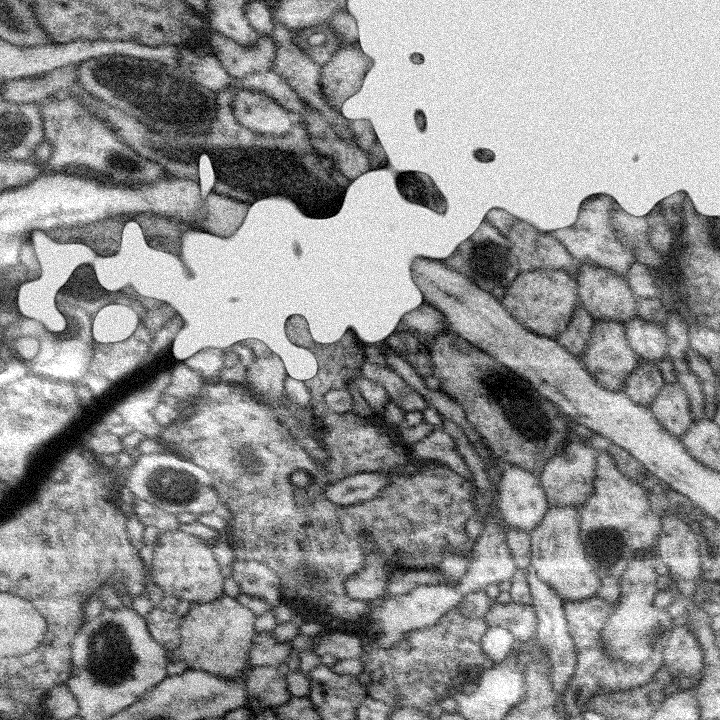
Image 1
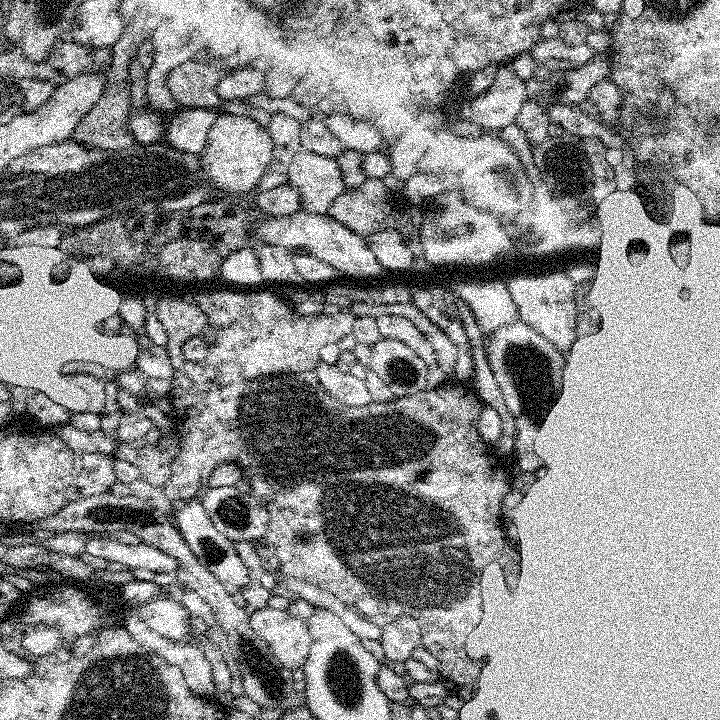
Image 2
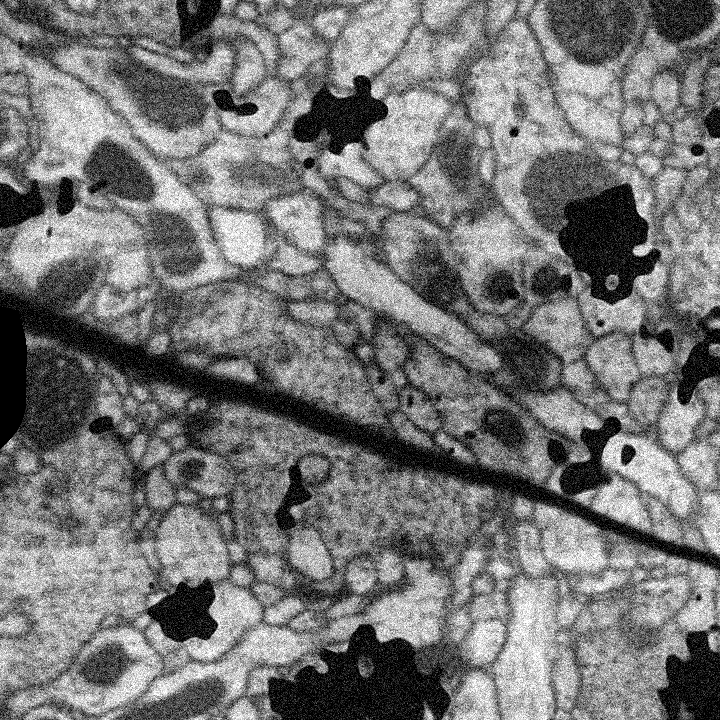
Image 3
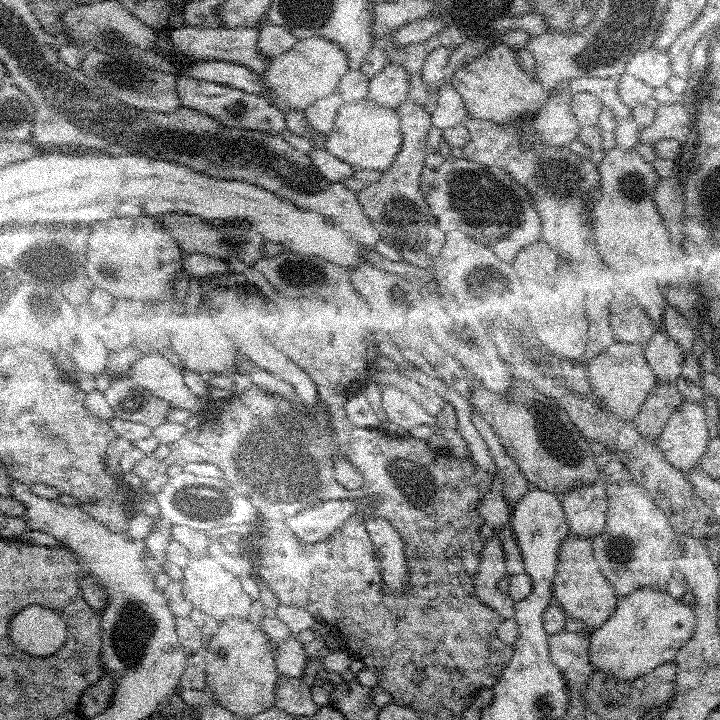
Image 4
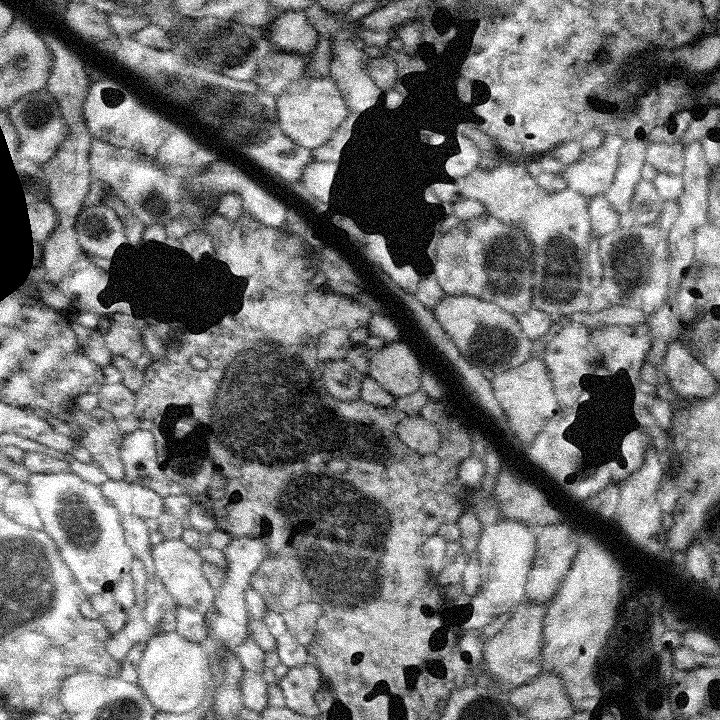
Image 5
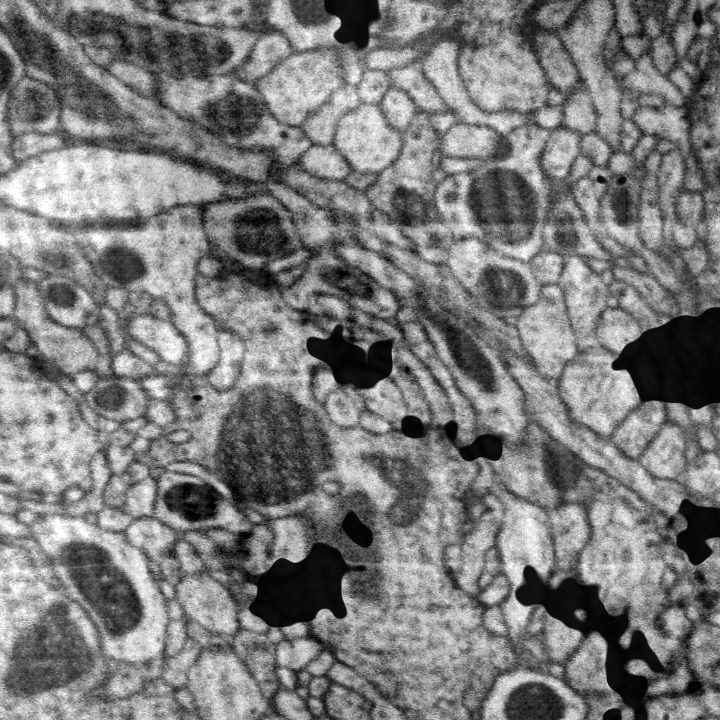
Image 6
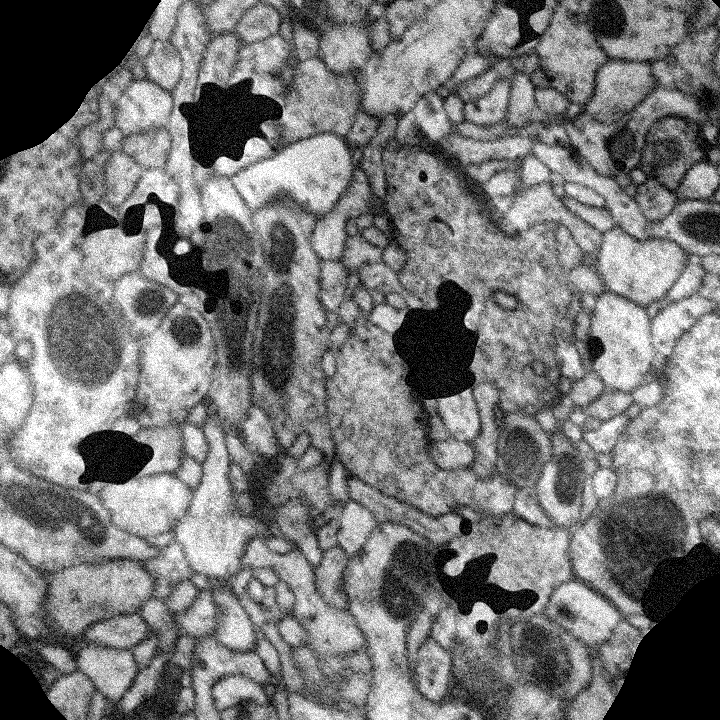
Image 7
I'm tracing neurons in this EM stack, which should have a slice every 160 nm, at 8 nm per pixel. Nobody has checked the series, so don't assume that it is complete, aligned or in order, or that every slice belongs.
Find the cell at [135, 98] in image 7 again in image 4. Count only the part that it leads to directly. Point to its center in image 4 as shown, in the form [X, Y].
[686, 436]

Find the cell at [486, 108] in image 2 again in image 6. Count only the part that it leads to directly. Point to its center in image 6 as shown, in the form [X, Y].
[580, 116]

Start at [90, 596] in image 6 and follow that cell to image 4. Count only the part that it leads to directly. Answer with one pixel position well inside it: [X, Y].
[141, 647]

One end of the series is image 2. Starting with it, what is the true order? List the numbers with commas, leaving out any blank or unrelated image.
2, 5, 6, 4, 1, 3, 7

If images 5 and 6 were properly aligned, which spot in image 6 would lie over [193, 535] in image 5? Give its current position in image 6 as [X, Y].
[218, 573]

